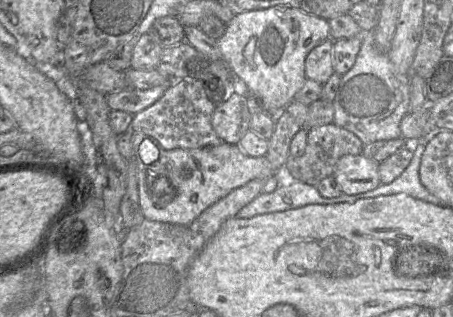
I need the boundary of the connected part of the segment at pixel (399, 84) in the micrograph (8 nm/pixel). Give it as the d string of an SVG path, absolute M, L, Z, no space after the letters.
M373 30L362 34L362 45L353 67L341 77L334 107L333 124L355 134L364 145L380 140L401 138L400 122L409 113L409 76L398 74L391 63L388 53L379 52L374 44Z

